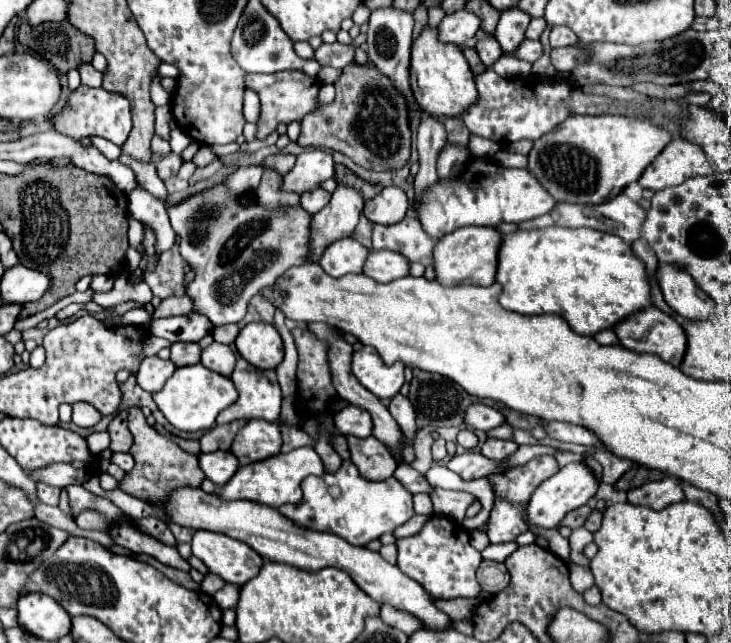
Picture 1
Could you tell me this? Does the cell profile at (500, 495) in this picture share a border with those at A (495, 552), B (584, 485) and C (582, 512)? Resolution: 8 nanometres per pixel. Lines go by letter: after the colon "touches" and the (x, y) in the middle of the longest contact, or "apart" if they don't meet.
A: touches (501, 542)
B: touches (531, 495)
C: apart

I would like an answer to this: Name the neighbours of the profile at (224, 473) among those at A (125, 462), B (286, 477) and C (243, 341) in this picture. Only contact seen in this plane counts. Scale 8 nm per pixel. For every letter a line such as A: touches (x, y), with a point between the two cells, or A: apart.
A: apart
B: touches (230, 478)
C: apart

